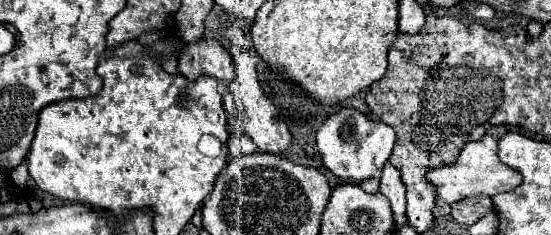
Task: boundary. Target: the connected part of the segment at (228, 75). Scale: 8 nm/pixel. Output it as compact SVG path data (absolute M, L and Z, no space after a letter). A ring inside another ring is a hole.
M209 38L187 44L179 56L179 74L183 74L189 82L201 76L213 76L225 86L229 86L235 78L229 52L219 42Z

